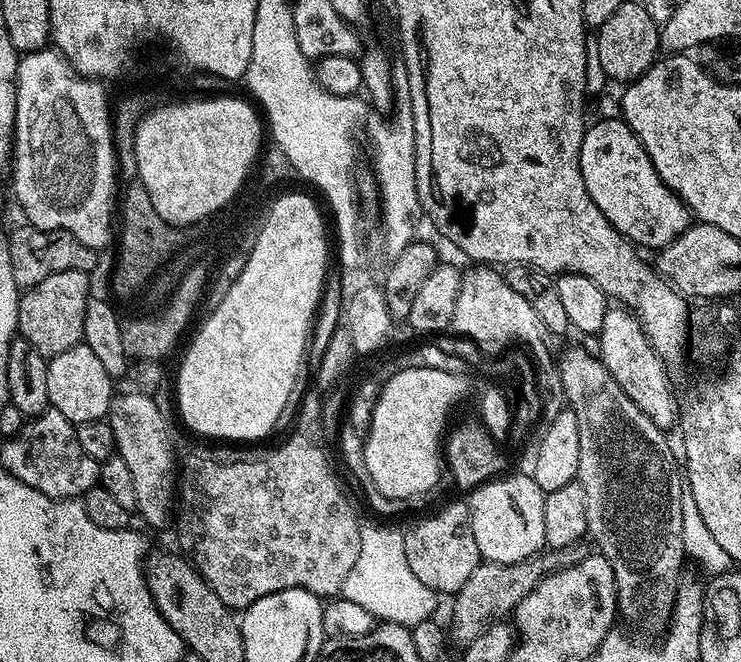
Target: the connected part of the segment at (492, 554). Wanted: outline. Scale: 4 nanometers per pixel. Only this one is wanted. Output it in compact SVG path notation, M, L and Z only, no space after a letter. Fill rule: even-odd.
M527 474L510 476L475 489L471 493L472 501L466 504L476 555L481 561L490 564L535 561L538 557L536 555L540 551L543 553L546 548L546 493Z

